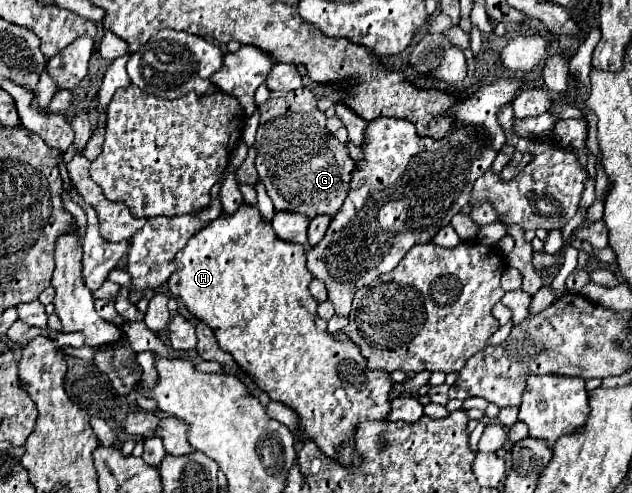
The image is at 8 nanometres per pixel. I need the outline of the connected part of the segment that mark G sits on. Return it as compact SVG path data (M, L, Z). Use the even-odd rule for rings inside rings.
M298 88L292 92L270 92L270 98L260 104L260 126L256 132L256 168L260 180L266 186L268 196L274 202L274 212L298 212L306 214L308 220L328 214L336 216L336 210L344 204L348 196L348 182L352 180L352 170L356 170L356 162L350 158L346 144L336 142L332 134L326 130L326 114L318 110L316 98L308 88Z

